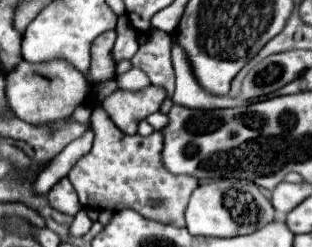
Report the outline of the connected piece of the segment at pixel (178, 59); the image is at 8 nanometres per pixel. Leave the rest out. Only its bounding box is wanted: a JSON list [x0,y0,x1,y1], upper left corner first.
[172,44,240,110]

